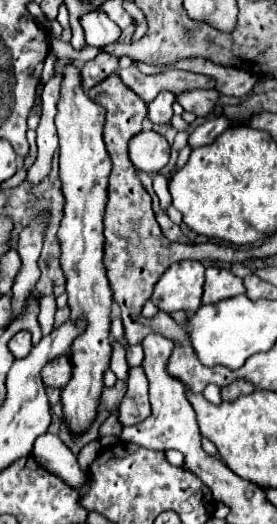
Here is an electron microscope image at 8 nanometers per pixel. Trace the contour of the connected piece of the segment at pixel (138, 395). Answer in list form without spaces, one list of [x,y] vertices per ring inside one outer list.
[[[139,367],[129,369],[129,381],[127,381],[127,393],[119,407],[119,421],[123,426],[132,426],[147,419],[151,413],[149,403],[149,381],[145,377],[145,371]]]

